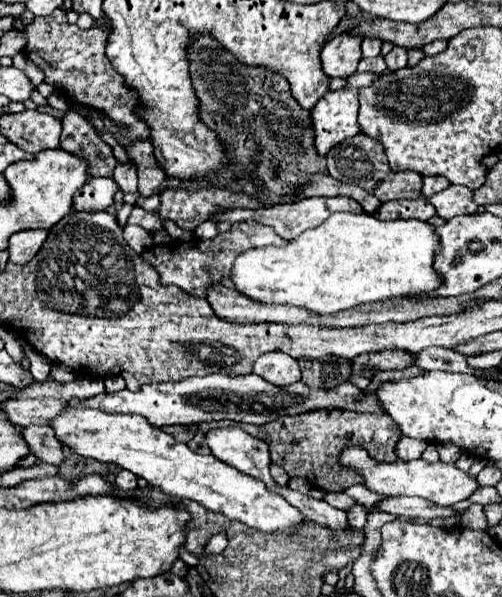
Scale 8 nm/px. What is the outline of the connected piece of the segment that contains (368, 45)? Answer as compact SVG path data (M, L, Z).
M364 38L362 40L362 58L374 58L380 54L380 48L382 48L382 42L380 40L370 40L370 38Z

